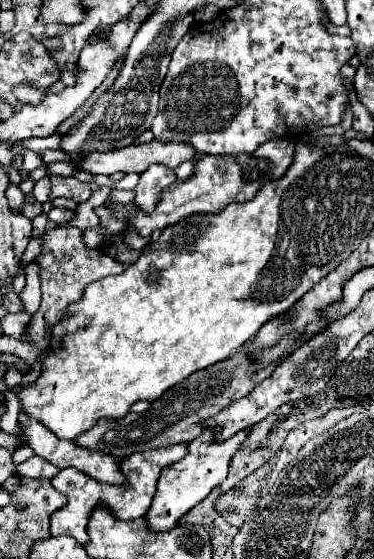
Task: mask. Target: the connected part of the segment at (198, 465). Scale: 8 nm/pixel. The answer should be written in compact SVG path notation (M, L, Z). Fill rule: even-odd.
M207 428L201 436L197 436L189 444L189 454L183 460L167 466L161 472L161 478L157 482L157 494L151 504L151 512L145 516L153 532L165 532L167 528L173 528L185 512L189 512L195 504L199 504L215 486L219 486L227 478L231 458L241 448L241 444L247 440L251 428L245 428L223 442L213 438L215 432L217 432L215 428Z

